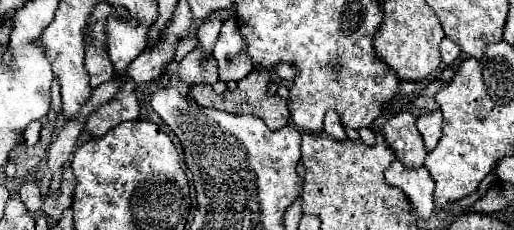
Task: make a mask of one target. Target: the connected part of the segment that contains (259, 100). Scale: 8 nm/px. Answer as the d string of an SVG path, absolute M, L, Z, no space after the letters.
M266 69L252 71L246 79L238 81L236 91L216 95L214 91L208 89L198 93L196 101L198 105L222 109L234 115L258 115L262 121L266 121L268 129L282 129L288 123L288 107L286 101L282 101L282 97L266 95L268 83L270 73Z

